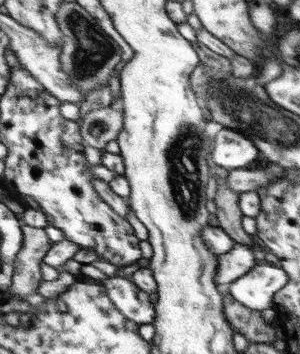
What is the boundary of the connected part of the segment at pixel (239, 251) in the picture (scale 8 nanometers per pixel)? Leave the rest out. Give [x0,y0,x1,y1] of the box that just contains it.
[217,243,259,290]

